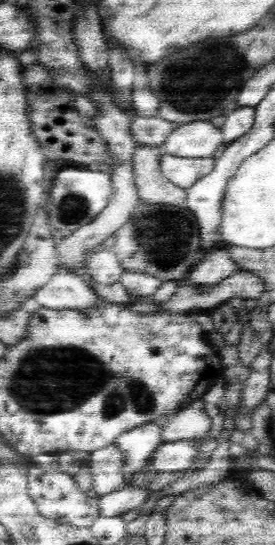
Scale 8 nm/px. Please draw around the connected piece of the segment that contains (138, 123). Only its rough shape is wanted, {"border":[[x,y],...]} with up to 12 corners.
{"border":[[135,116],[130,133],[137,145],[161,147],[178,123]]}

